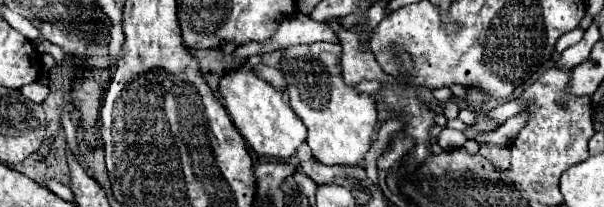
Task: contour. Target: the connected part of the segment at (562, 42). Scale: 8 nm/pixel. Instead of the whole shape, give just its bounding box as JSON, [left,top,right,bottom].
[556,28,584,54]

